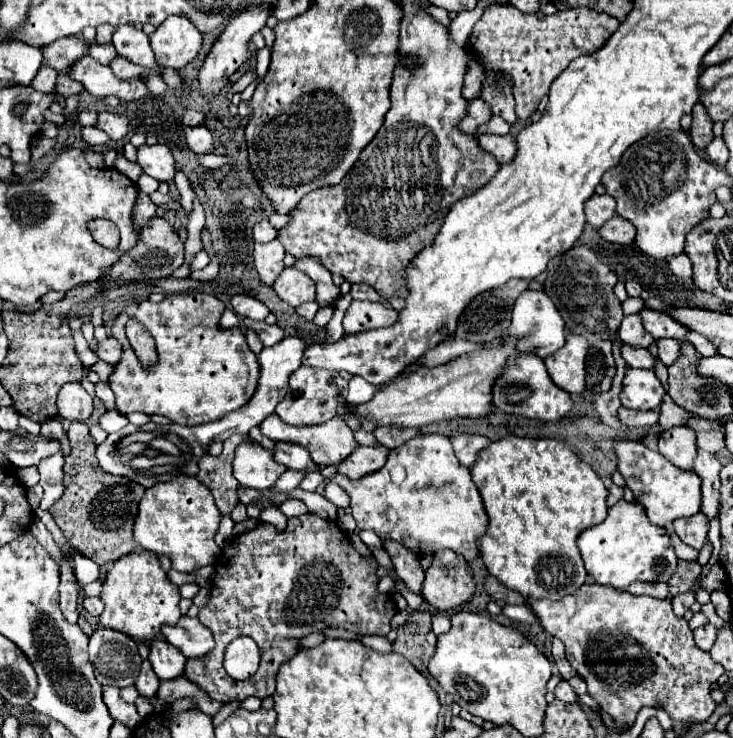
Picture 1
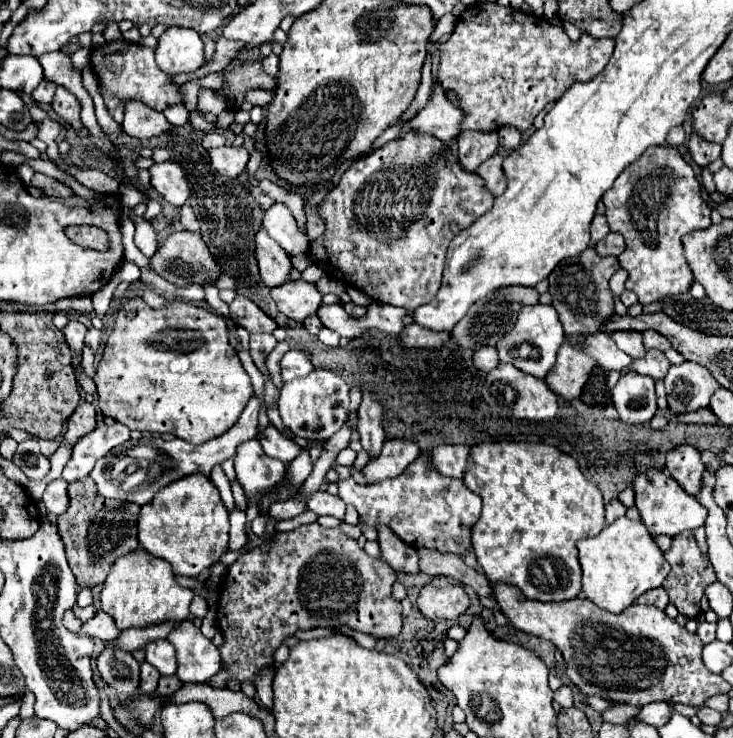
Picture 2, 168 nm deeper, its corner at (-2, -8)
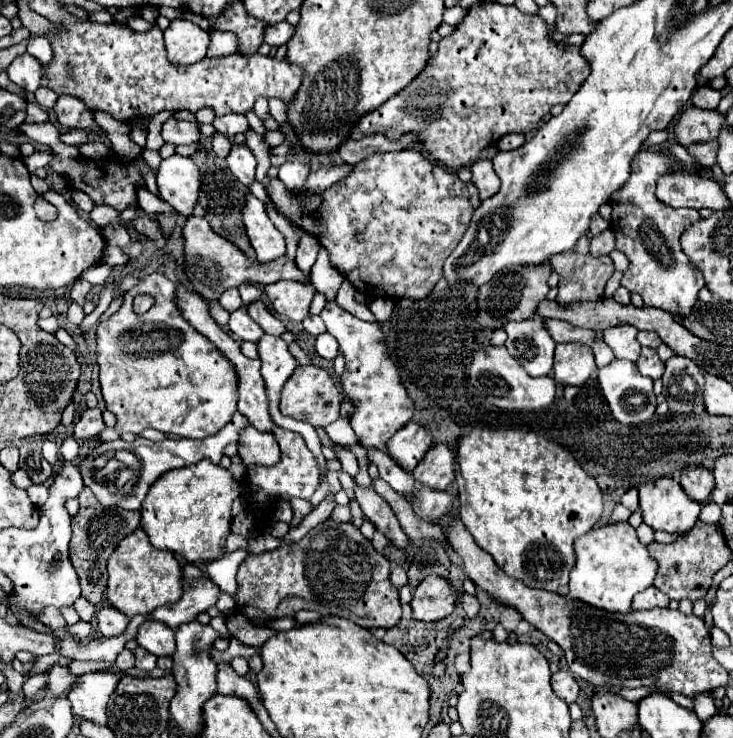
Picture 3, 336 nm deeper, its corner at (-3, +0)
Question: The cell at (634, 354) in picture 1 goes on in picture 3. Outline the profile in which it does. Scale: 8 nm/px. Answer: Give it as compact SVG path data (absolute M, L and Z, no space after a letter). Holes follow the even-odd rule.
M547 320L547 330L551 330L551 336L555 338L555 342L579 342L579 344L593 346L597 340L595 330L577 328L563 320Z

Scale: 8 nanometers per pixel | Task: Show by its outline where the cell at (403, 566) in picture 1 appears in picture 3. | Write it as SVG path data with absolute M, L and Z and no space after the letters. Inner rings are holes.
M355 486L355 500L359 502L363 514L367 520L371 520L375 524L375 528L387 536L387 540L397 546L397 548L405 548L409 544L407 534L403 532L397 516L393 514L391 506L373 490L373 486L369 488L359 488Z

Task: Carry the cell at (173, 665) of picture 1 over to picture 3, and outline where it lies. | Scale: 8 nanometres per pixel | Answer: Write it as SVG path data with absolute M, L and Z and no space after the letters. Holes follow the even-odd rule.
M145 622L139 628L137 642L155 656L171 656L175 652L175 632L159 622Z

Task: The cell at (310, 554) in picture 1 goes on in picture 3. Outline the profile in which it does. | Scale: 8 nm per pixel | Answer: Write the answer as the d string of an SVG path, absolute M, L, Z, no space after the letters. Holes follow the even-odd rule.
M327 520L315 526L301 542L291 546L279 546L269 552L249 554L237 572L237 594L233 596L237 612L241 612L253 626L267 626L275 618L295 616L297 610L313 610L319 614L331 614L347 618L363 628L393 628L401 620L399 592L389 582L391 566L383 554L377 554L373 544L351 522L339 524Z

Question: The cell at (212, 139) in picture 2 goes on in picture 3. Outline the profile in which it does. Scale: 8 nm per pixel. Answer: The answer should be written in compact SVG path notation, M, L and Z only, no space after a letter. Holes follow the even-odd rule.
M215 134L215 136L211 138L211 146L213 146L213 152L215 152L219 158L225 158L225 156L229 154L229 150L231 150L231 142L229 142L229 138L223 136L223 134Z

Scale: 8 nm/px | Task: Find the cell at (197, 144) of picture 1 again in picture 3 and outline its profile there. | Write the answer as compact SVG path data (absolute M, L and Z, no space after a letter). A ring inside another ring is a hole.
M233 144L225 162L227 162L227 168L233 172L233 176L241 184L245 184L245 186L253 184L253 180L255 180L255 158L245 144Z

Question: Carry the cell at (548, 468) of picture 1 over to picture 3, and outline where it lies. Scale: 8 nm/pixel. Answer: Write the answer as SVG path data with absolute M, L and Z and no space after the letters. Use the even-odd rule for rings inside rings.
M477 426L472 428L473 432L467 434L465 438L461 438L459 444L457 444L457 486L459 486L459 500L461 500L461 508L459 508L461 522L471 532L475 542L487 554L491 554L495 564L501 570L505 570L509 576L525 582L531 588L545 588L545 590L557 592L559 586L565 586L569 582L569 572L575 566L575 550L573 550L575 538L581 536L581 534L587 534L595 526L595 522L599 520L599 516L603 512L603 492L599 490L597 482L577 464L577 460L573 458L573 454L567 448L563 448L563 446L543 438L543 436L514 428L481 428Z

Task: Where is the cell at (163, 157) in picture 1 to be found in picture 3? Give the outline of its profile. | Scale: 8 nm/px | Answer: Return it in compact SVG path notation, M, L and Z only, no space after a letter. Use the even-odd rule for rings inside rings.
M173 154L161 160L161 166L157 170L159 198L169 202L179 214L187 218L191 216L197 202L199 184L199 168L191 158Z

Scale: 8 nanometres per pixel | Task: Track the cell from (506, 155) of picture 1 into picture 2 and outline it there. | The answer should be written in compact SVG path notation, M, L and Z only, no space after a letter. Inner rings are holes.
M494 154L486 162L482 162L478 166L476 174L484 180L484 186L486 186L486 190L492 192L492 196L500 196L504 192L506 178L502 172L502 156L500 154Z

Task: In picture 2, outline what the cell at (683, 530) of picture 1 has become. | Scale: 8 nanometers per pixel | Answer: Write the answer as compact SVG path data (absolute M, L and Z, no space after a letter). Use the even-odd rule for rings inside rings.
M690 532L674 536L670 550L664 552L664 558L672 566L672 570L666 576L666 582L662 584L662 588L668 592L670 602L678 608L680 614L684 614L686 618L696 618L700 614L700 598L704 596L706 586L716 580L710 562L702 556L702 552L700 552L700 548Z

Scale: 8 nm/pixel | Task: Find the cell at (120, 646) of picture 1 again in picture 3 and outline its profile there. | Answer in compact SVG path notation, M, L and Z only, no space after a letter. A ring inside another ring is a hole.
M123 650L123 652L119 652L119 656L117 656L117 660L115 660L115 666L117 666L121 672L125 672L125 670L133 668L133 664L135 664L133 652L129 652L129 650Z

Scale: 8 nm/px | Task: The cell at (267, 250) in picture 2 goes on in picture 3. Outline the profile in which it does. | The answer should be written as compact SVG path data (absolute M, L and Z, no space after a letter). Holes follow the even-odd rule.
M253 194L247 196L247 204L243 208L243 222L259 262L271 262L285 254L283 234L273 226L263 202Z

